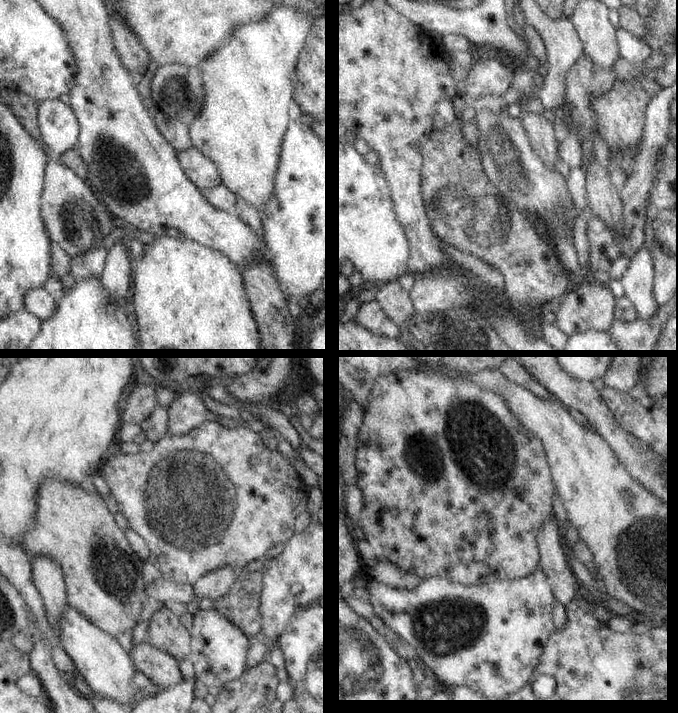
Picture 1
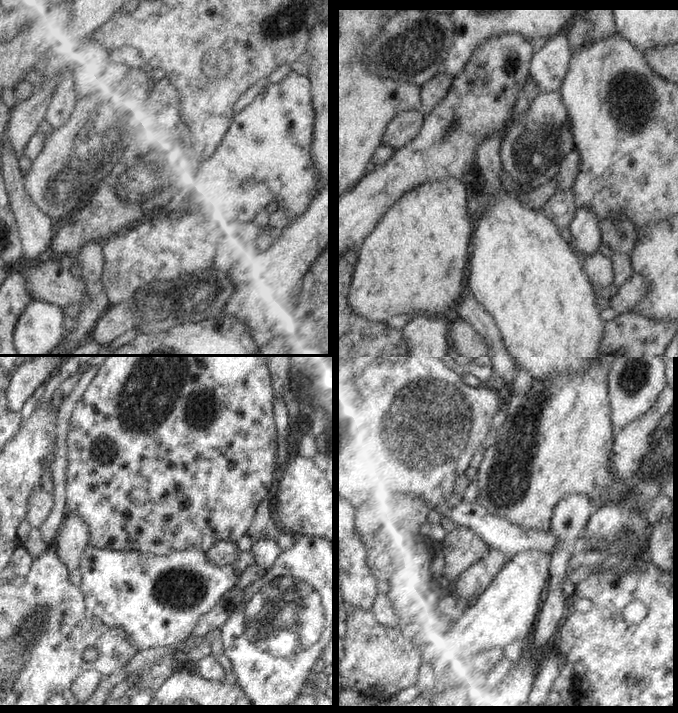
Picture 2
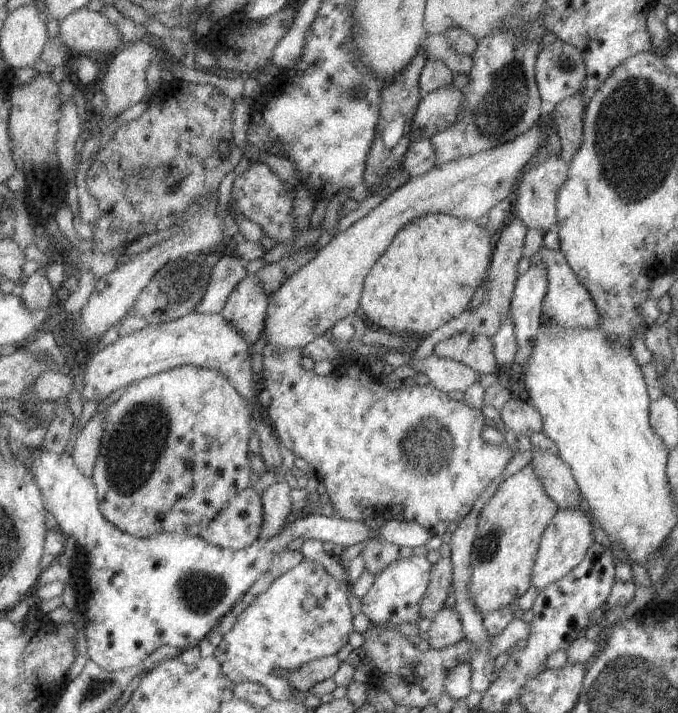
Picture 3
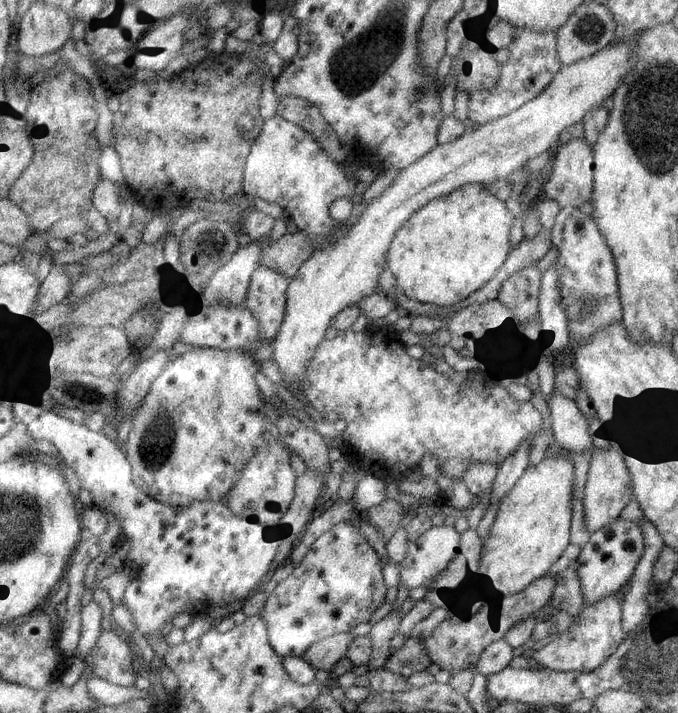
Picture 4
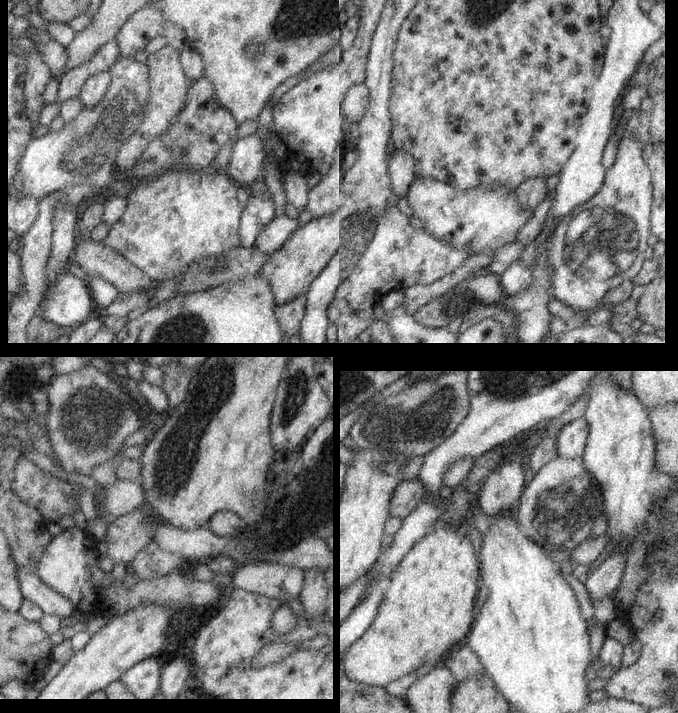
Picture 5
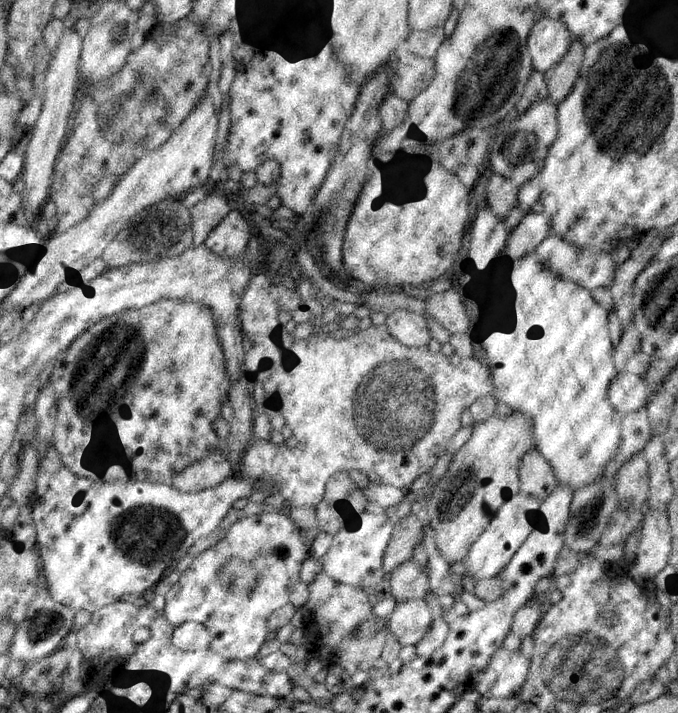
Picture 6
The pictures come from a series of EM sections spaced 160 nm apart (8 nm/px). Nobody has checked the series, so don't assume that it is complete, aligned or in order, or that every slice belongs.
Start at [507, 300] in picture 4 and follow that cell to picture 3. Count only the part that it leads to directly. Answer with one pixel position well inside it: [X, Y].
[487, 320]

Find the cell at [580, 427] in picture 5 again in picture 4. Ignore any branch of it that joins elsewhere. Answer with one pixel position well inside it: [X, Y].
[592, 27]

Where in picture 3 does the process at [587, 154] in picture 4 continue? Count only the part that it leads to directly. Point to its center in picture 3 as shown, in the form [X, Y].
[539, 186]

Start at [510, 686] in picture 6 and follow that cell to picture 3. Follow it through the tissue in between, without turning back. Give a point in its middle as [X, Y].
[551, 696]

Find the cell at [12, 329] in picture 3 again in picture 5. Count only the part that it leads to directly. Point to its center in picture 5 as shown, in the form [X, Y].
[69, 302]

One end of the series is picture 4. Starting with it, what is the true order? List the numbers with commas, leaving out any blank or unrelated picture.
4, 3, 6, 1, 2, 5

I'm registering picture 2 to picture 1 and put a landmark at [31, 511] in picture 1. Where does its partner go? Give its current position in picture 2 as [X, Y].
[584, 432]

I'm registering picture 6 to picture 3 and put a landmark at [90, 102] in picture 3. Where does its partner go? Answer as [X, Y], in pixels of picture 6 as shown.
[81, 38]

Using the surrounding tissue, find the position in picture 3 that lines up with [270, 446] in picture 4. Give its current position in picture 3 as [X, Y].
[237, 477]

